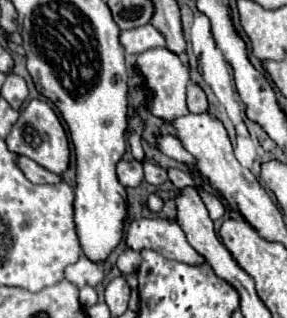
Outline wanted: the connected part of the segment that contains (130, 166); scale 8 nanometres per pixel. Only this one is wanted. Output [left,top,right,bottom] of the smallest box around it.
[117,161,143,187]

